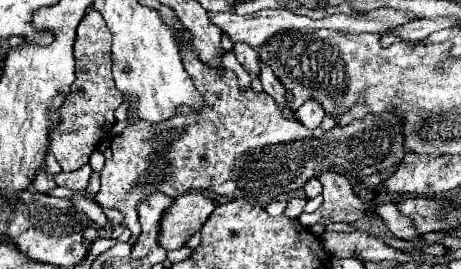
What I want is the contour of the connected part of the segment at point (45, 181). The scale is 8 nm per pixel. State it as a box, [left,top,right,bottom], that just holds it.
[32,175,57,193]

